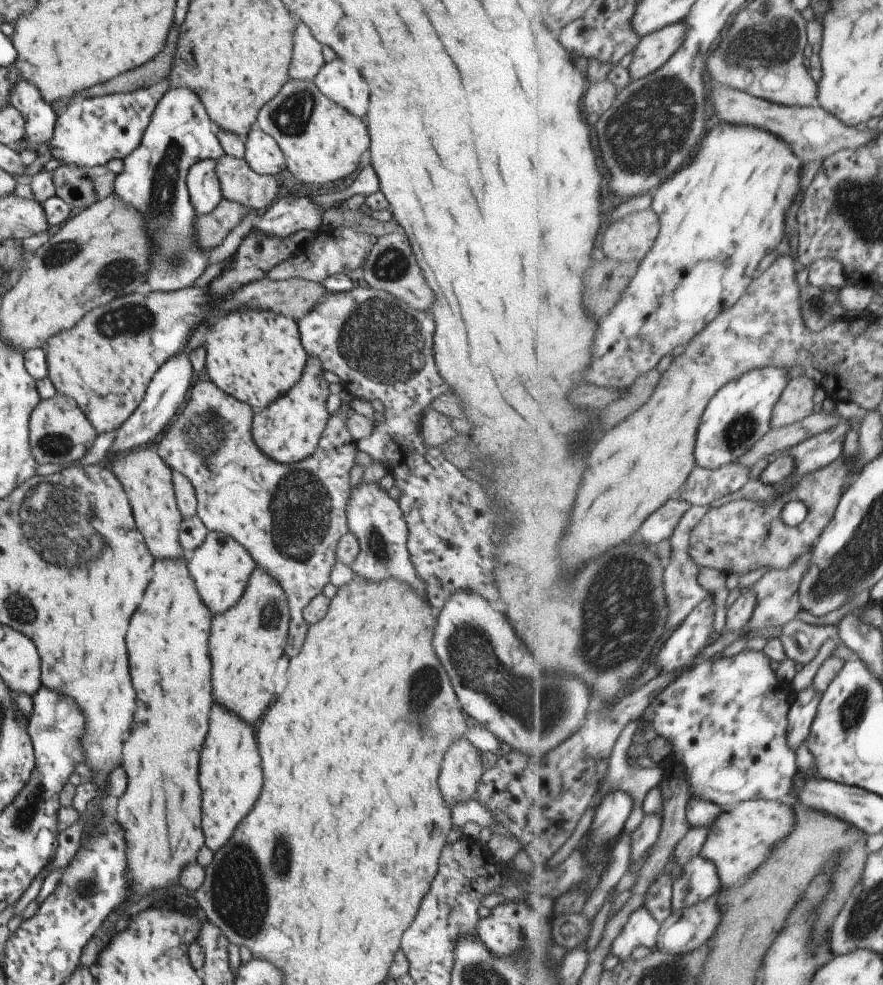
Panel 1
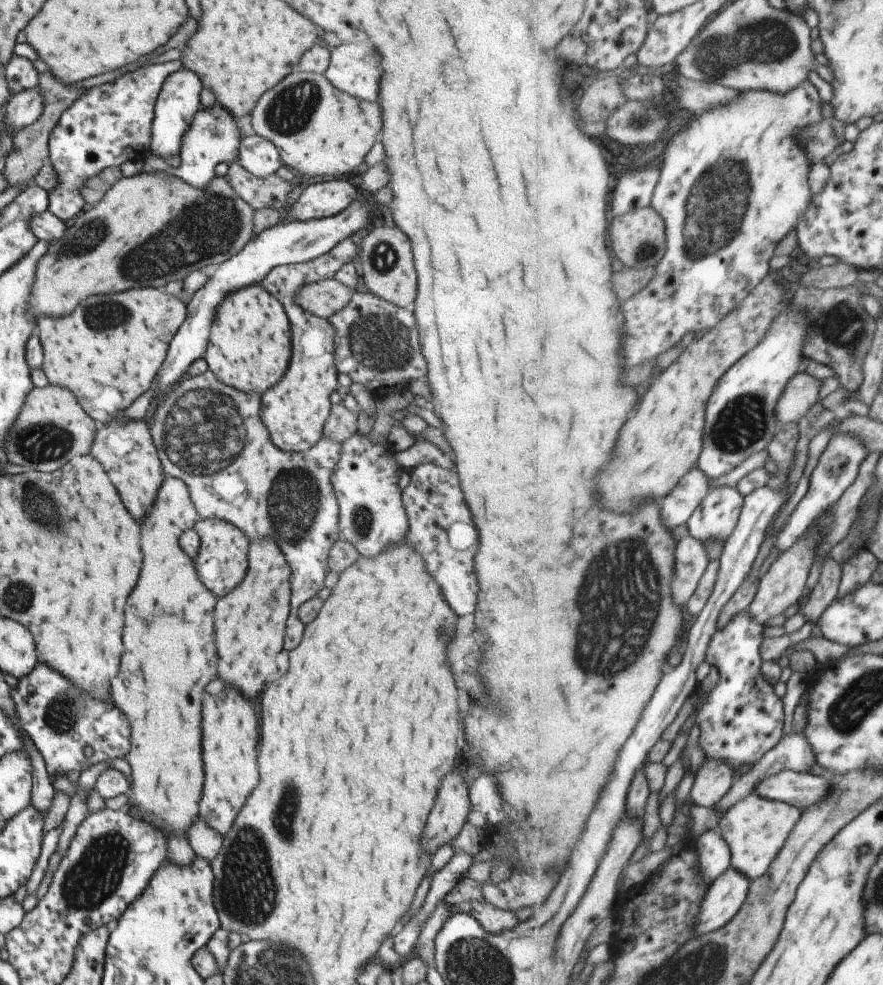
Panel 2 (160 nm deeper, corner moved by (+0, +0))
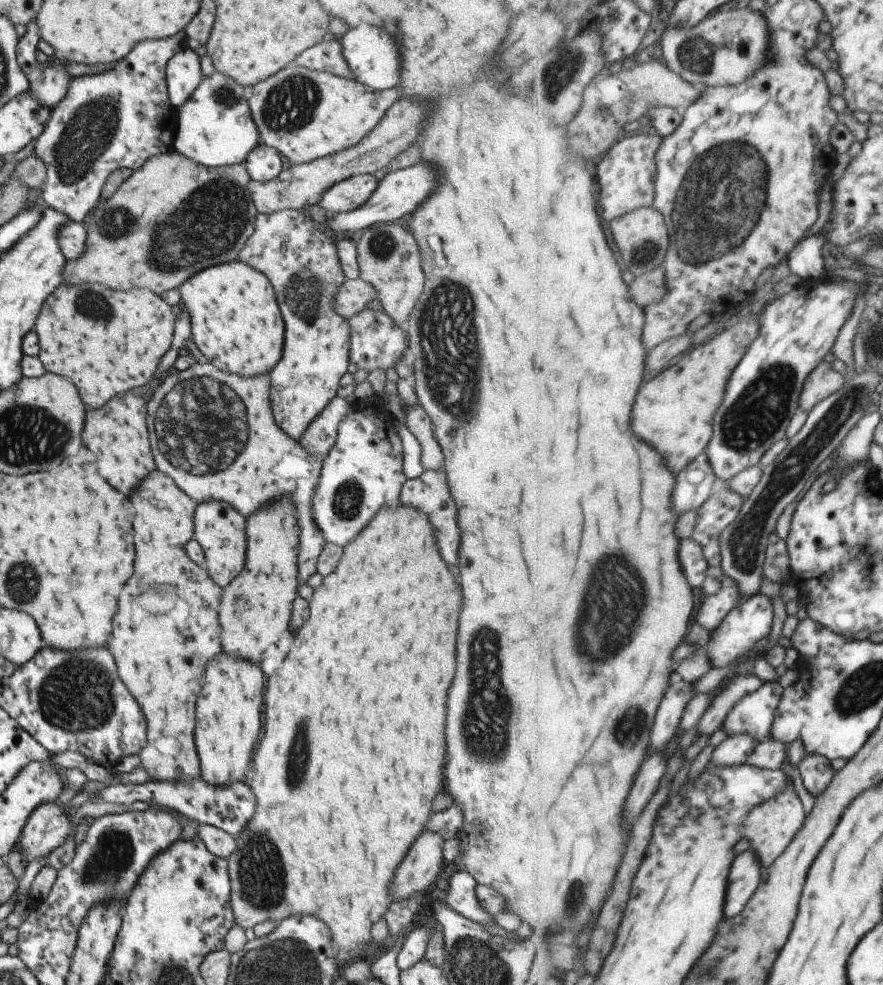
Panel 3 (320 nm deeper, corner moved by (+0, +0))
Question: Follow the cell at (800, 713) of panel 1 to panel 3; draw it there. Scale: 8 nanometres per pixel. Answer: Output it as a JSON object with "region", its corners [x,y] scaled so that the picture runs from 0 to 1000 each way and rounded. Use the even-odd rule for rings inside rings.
{"region":[[[916,766],[904,776],[913,802],[924,811],[939,802],[949,785],[934,766]]]}

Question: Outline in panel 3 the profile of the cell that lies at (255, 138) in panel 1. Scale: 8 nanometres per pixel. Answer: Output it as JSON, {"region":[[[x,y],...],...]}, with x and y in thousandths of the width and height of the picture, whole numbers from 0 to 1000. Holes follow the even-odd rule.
{"region":[[[293,142],[292,146],[280,155],[275,166],[284,183],[302,185],[318,174],[317,159],[314,152]]]}

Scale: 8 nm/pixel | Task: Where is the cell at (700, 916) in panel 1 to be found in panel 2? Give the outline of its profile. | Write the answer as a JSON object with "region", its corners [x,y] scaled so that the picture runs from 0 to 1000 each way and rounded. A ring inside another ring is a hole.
{"region":[[[828,878],[806,895],[792,924],[792,948],[819,942],[841,922],[851,903],[849,891]]]}

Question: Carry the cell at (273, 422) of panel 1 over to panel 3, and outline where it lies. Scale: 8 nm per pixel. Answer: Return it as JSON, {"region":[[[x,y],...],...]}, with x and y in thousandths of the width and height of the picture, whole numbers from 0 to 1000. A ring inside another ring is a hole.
{"region":[[[314,214],[304,218],[291,216],[287,236],[277,245],[268,264],[297,276],[305,283],[311,297],[322,329],[322,344],[318,361],[304,378],[306,384],[304,403],[313,431],[335,449],[354,423],[358,423],[379,402],[384,384],[391,380],[395,372],[395,324],[377,316],[378,302],[391,284],[381,259],[381,250],[377,242],[358,222],[351,222],[340,214]]]}

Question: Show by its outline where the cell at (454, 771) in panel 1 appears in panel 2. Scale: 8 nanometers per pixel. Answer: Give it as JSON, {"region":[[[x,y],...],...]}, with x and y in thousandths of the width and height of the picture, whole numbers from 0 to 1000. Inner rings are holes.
{"region":[[[522,778],[520,784],[508,784],[497,796],[490,822],[484,828],[475,853],[477,863],[484,868],[489,869],[502,857],[511,855],[529,835],[533,813],[530,799],[524,795],[524,783],[525,779]]]}

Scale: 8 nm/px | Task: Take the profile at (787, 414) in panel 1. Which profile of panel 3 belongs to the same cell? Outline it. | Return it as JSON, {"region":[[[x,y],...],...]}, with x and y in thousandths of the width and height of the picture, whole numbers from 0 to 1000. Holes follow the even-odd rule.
{"region":[[[931,368],[920,378],[920,382],[912,389],[911,398],[907,399],[906,414],[918,418],[920,414],[937,403],[952,396],[958,389],[955,378],[943,374],[941,368]]]}

